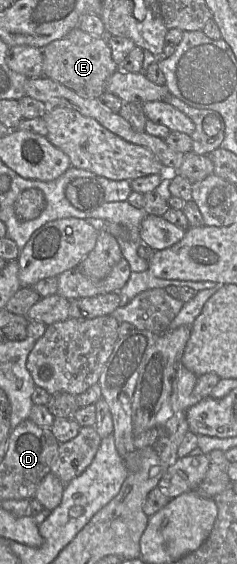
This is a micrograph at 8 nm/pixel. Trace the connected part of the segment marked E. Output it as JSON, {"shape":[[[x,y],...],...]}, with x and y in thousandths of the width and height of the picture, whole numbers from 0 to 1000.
{"shape":[[[321,48],[266,67],[211,74],[169,85],[181,96],[181,135],[346,172],[414,176],[443,163],[460,138],[498,124],[498,115],[473,105],[451,67],[451,62],[409,66]]]}

